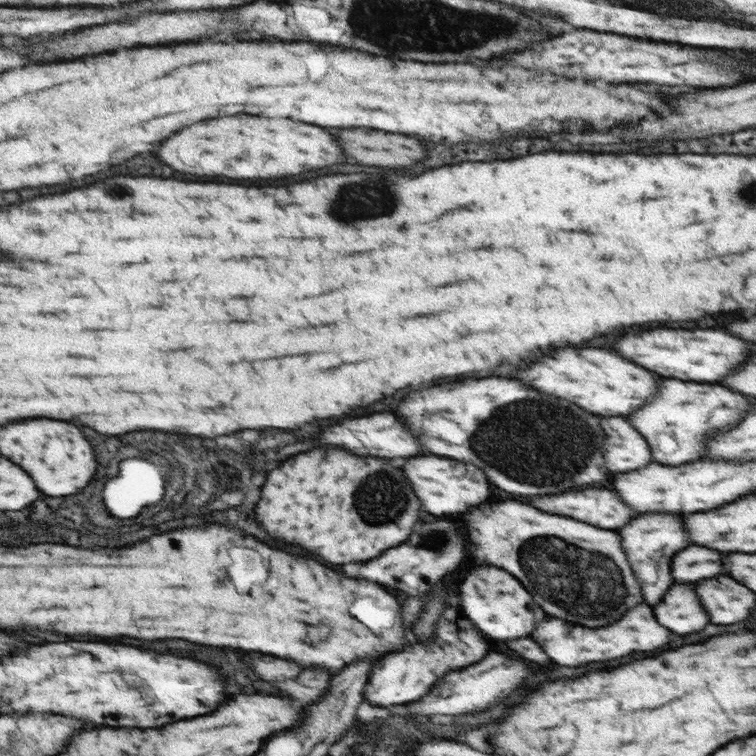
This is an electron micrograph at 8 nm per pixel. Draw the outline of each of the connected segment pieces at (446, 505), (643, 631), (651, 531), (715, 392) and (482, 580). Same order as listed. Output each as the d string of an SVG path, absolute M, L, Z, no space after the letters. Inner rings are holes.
M417 456L417 458L409 458L403 464L403 472L405 476L409 476L417 496L421 496L421 504L425 504L425 512L435 516L461 514L471 510L469 506L479 506L495 498L495 492L489 486L485 474L473 464L465 464L449 458L437 458L437 456Z
M637 604L637 608L631 608L631 612L627 612L625 618L621 618L617 624L611 624L607 628L587 630L581 626L567 624L563 620L549 618L549 620L545 620L545 624L537 624L531 638L537 644L541 644L543 652L555 664L581 666L581 664L589 664L589 662L605 662L605 660L621 658L621 656L627 656L627 654L637 652L637 650L639 652L659 650L671 640L671 636L673 634L667 628L663 628L661 624L655 622L655 618L651 616L651 608L647 604Z
M649 512L649 516L637 516L619 530L621 534L621 546L625 550L625 556L629 560L629 566L637 578L637 584L641 586L643 600L647 604L657 604L667 588L673 584L669 576L669 564L675 552L689 546L689 536L683 528L683 518L679 514L661 514L661 512Z
M665 380L665 384L661 384L659 396L633 412L629 420L633 420L637 432L641 432L645 440L649 440L649 446L653 448L653 460L657 464L679 466L689 460L701 458L705 454L703 446L707 438L711 434L717 434L717 430L727 432L729 428L733 428L751 410L753 402L753 398L747 398L723 386Z
M493 566L473 568L469 574L465 574L459 584L459 606L465 616L473 620L473 626L497 640L525 638L531 634L537 622L545 620L545 612L531 600L523 586L511 574Z

